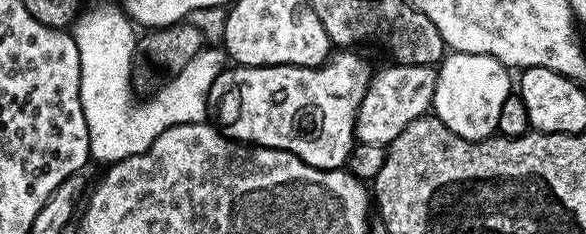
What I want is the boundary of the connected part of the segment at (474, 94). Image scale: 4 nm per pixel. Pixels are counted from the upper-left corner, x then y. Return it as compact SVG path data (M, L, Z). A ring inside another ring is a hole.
M449 52L441 59L436 71L432 113L443 120L443 124L447 124L451 132L472 142L482 142L484 138L494 137L503 100L507 100L511 93L510 71L507 67L486 54Z

